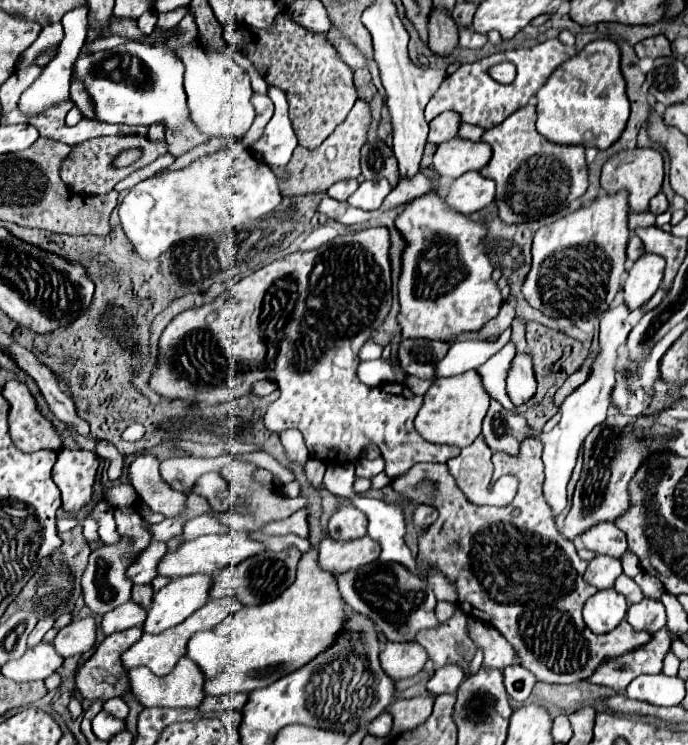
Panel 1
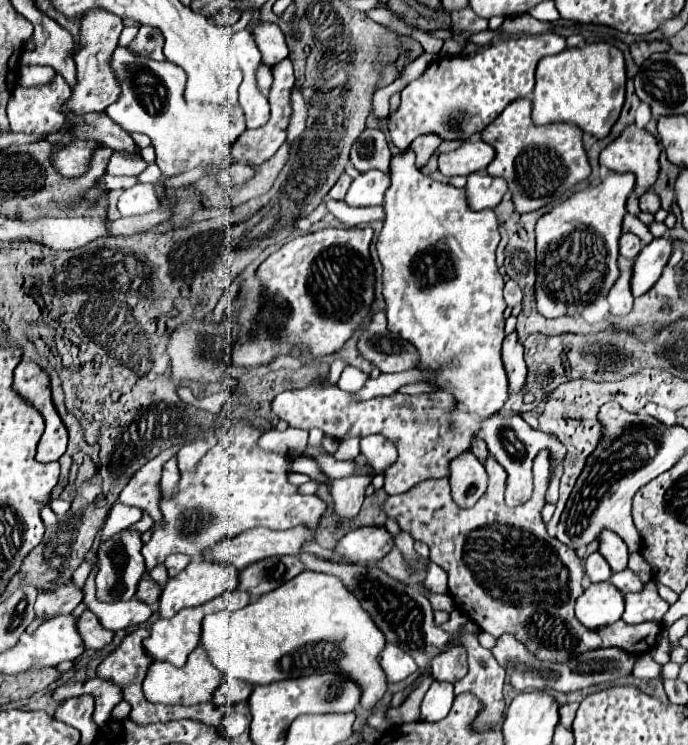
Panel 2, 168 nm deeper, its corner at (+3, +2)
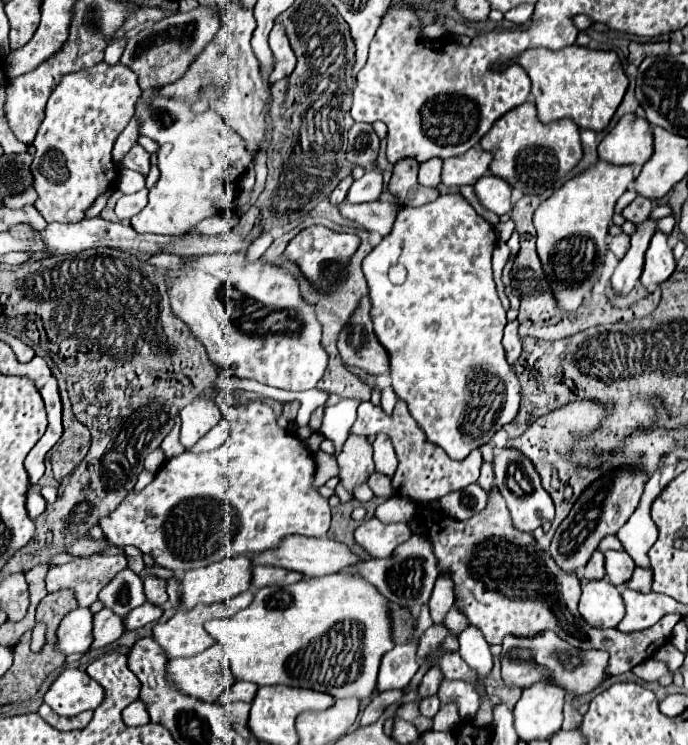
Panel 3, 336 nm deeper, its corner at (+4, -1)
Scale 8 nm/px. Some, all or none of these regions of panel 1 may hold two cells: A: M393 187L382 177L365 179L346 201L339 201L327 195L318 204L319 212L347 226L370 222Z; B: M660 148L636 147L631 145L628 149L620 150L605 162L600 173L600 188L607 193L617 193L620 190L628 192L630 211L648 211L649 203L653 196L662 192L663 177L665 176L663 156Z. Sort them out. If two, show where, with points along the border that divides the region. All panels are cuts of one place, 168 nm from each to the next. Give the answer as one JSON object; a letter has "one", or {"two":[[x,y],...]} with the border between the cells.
{"A":{"two":[[345,201],[350,205],[360,209],[372,210],[375,213]]},"B":"one"}

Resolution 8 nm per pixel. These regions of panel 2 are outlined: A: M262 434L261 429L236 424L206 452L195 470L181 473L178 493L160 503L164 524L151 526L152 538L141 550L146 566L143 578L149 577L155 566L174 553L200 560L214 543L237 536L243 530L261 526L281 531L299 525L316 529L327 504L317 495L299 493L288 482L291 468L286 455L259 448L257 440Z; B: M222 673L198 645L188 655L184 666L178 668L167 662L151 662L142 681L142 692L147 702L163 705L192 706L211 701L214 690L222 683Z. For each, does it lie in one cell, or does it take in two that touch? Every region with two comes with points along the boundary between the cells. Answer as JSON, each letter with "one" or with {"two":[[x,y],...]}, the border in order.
{"A":"one","B":"one"}

